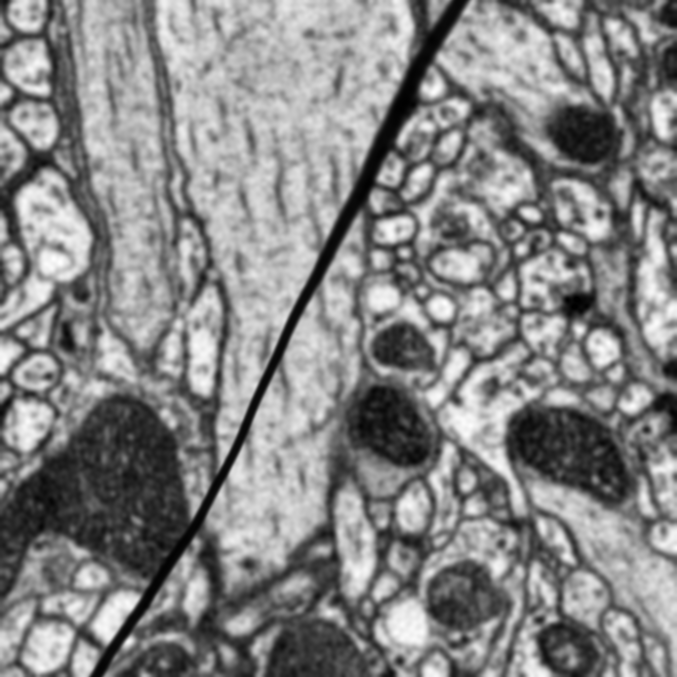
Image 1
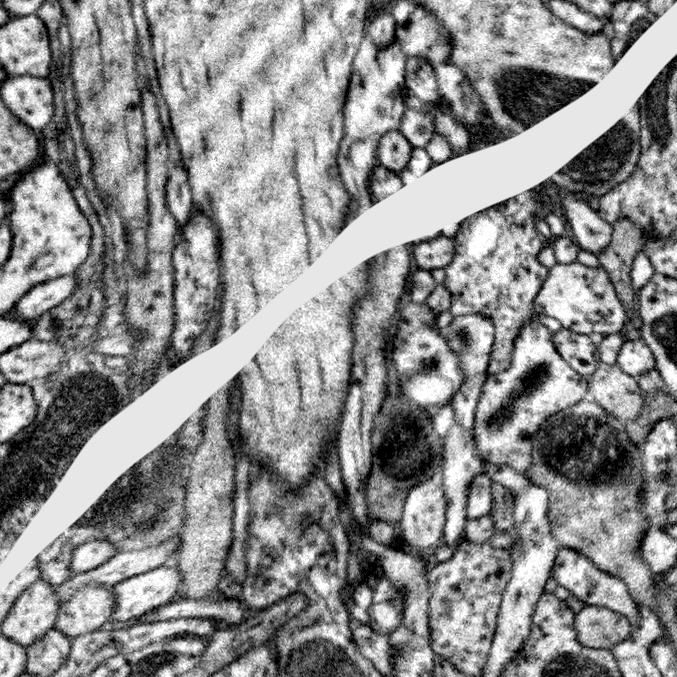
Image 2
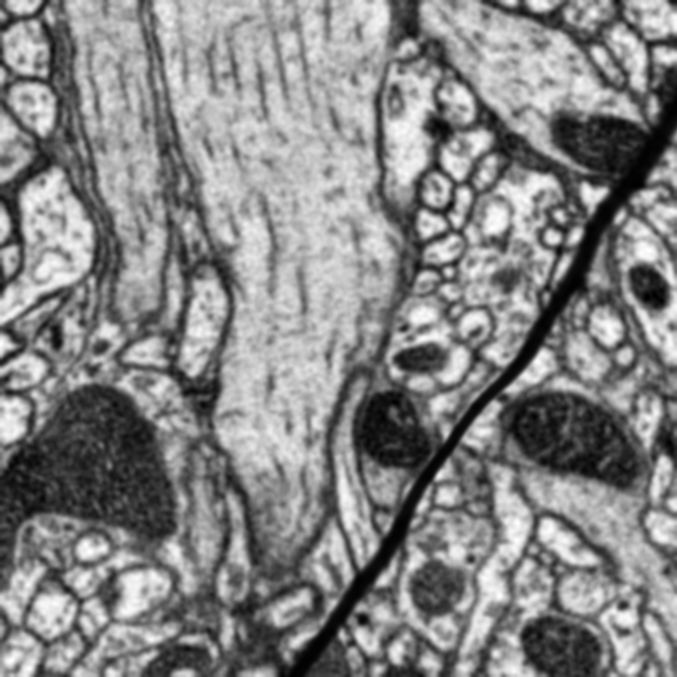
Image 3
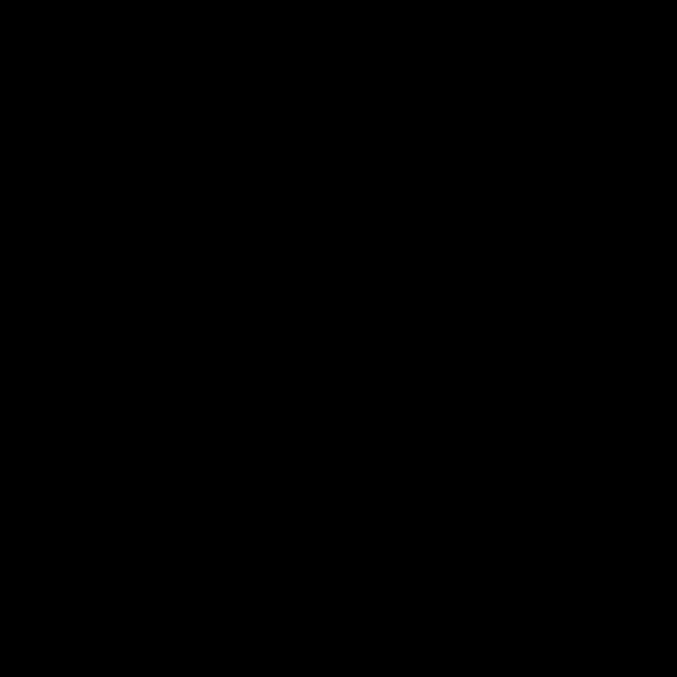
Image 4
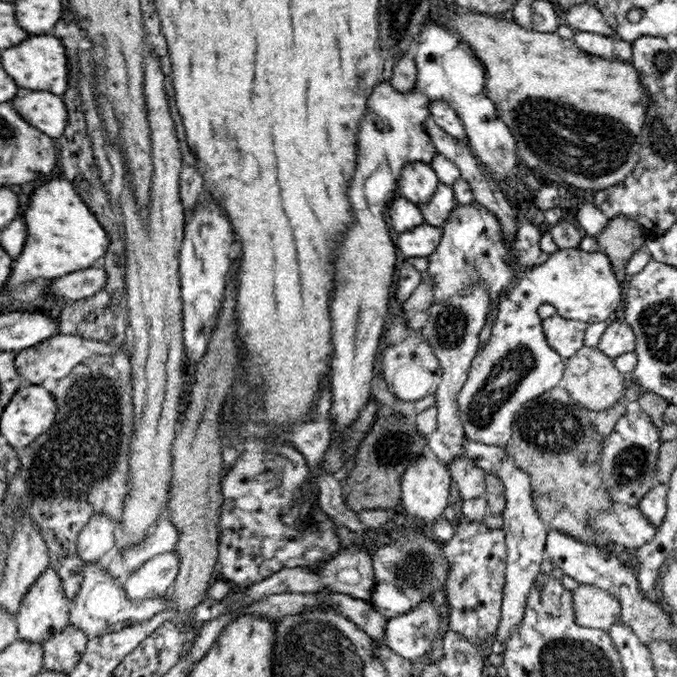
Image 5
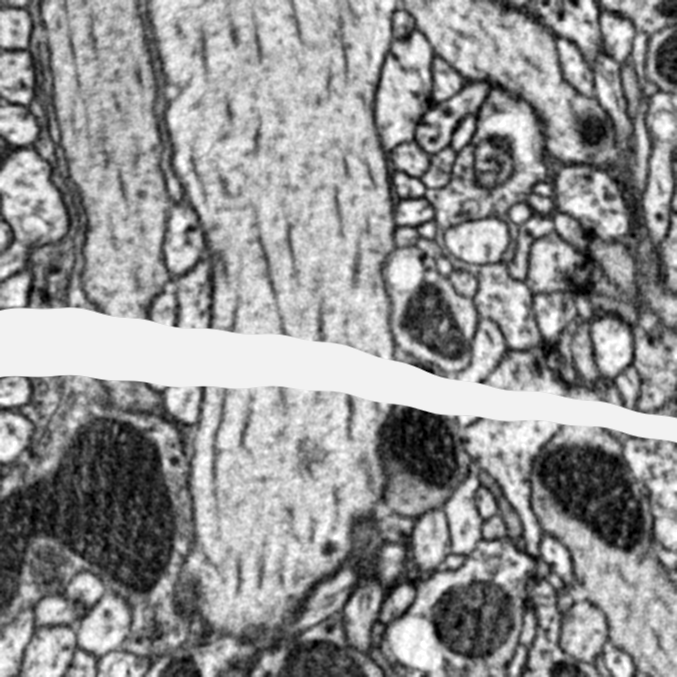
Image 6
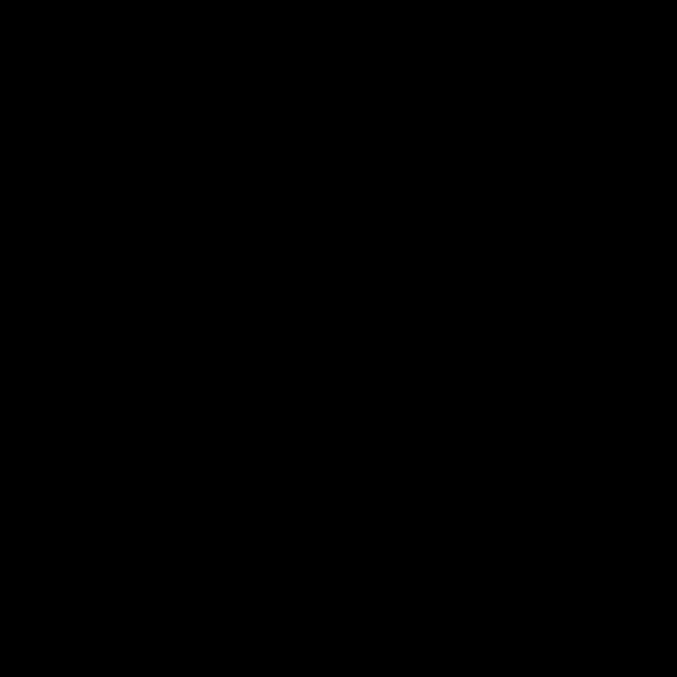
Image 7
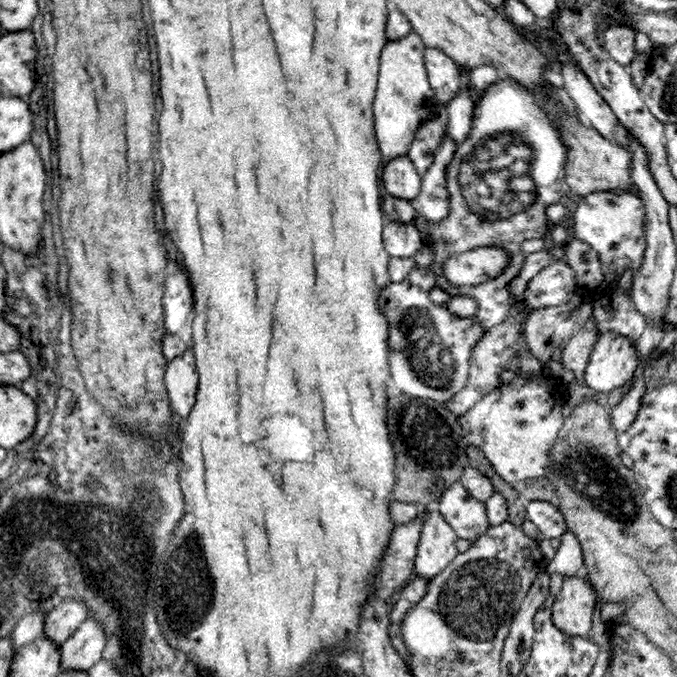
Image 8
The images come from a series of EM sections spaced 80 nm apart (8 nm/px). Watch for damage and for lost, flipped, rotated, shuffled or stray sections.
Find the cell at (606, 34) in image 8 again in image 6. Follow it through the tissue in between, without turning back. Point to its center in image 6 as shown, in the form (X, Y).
(618, 31)

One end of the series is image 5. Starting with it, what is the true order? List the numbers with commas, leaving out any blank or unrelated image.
5, 2, 3, 1, 6, 8

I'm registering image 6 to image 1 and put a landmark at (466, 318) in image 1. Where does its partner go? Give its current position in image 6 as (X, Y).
(485, 298)

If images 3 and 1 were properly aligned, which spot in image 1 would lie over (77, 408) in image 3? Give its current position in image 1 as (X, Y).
(100, 413)

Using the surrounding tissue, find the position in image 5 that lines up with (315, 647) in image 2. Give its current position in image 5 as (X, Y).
(306, 621)

